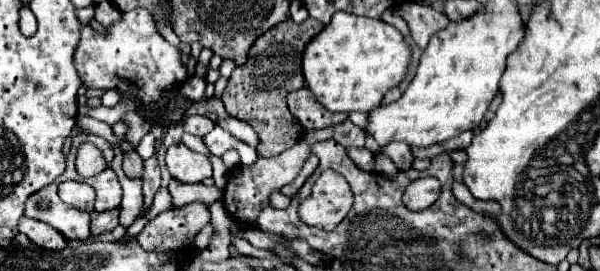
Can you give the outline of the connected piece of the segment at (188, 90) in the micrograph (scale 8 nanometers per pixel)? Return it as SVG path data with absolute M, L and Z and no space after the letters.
M194 75L180 87L180 92L194 102L205 102L205 88L206 82L204 78Z

